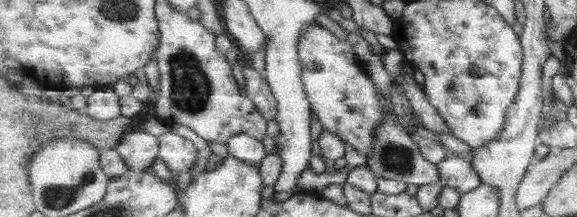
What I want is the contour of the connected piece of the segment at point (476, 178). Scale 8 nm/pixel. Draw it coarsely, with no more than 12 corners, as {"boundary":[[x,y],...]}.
{"boundary":[[452,154],[438,163],[440,181],[459,193],[483,184],[471,161]]}

